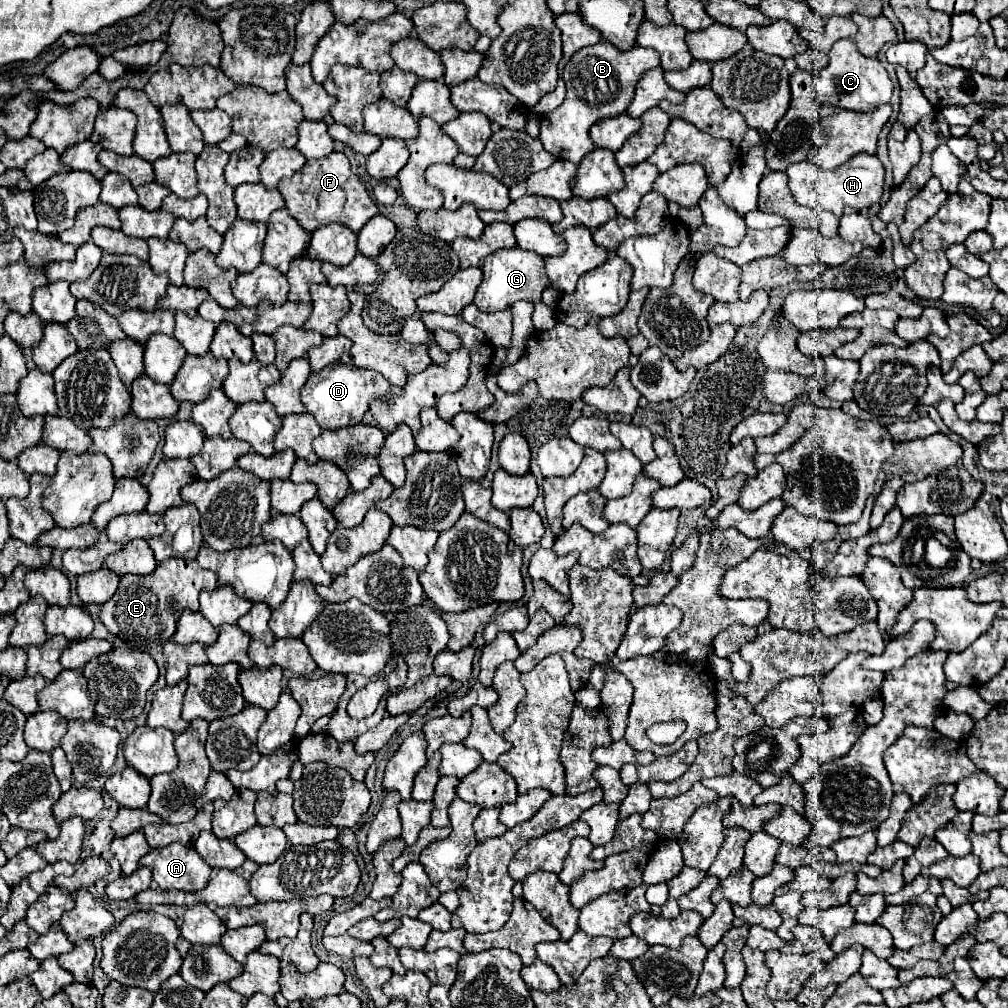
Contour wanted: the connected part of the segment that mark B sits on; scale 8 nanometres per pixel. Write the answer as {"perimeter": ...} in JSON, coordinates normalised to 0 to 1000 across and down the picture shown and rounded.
{"perimeter":[[[596,40],[588,46],[580,46],[572,50],[559,69],[559,79],[563,83],[561,101],[549,111],[537,115],[535,137],[541,149],[547,151],[551,157],[559,157],[568,163],[574,163],[580,153],[590,149],[584,137],[584,127],[598,117],[608,117],[618,113],[628,99],[630,83],[634,81],[636,73],[652,65],[654,65],[652,52],[638,46],[628,46],[626,50],[616,52],[608,44]]]}

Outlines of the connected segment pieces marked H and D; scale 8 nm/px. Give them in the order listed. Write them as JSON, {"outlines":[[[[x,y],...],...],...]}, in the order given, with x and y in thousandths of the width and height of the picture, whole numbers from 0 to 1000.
{"outlines":[[[[850,153],[842,161],[834,163],[828,169],[814,169],[805,161],[789,161],[779,169],[783,177],[783,188],[787,190],[791,202],[803,204],[803,206],[814,206],[826,210],[830,216],[836,212],[838,204],[844,204],[848,208],[862,206],[872,200],[876,194],[876,183],[878,183],[878,167],[870,159],[870,155],[864,153]]],[[[338,359],[326,361],[316,369],[311,369],[307,377],[303,379],[299,387],[299,397],[314,417],[314,421],[320,427],[334,427],[340,423],[350,423],[356,421],[360,411],[366,407],[366,397],[368,395],[378,395],[380,391],[396,392],[399,385],[390,383],[382,379],[382,375],[376,369],[370,367],[360,367],[352,363],[344,363]]]]}

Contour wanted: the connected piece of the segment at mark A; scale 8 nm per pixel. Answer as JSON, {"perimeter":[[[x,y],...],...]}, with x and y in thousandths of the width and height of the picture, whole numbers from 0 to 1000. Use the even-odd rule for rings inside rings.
{"perimeter":[[[168,837],[164,841],[150,843],[138,853],[138,857],[150,861],[158,883],[195,885],[203,881],[211,863],[201,855],[191,839],[180,837]]]}

